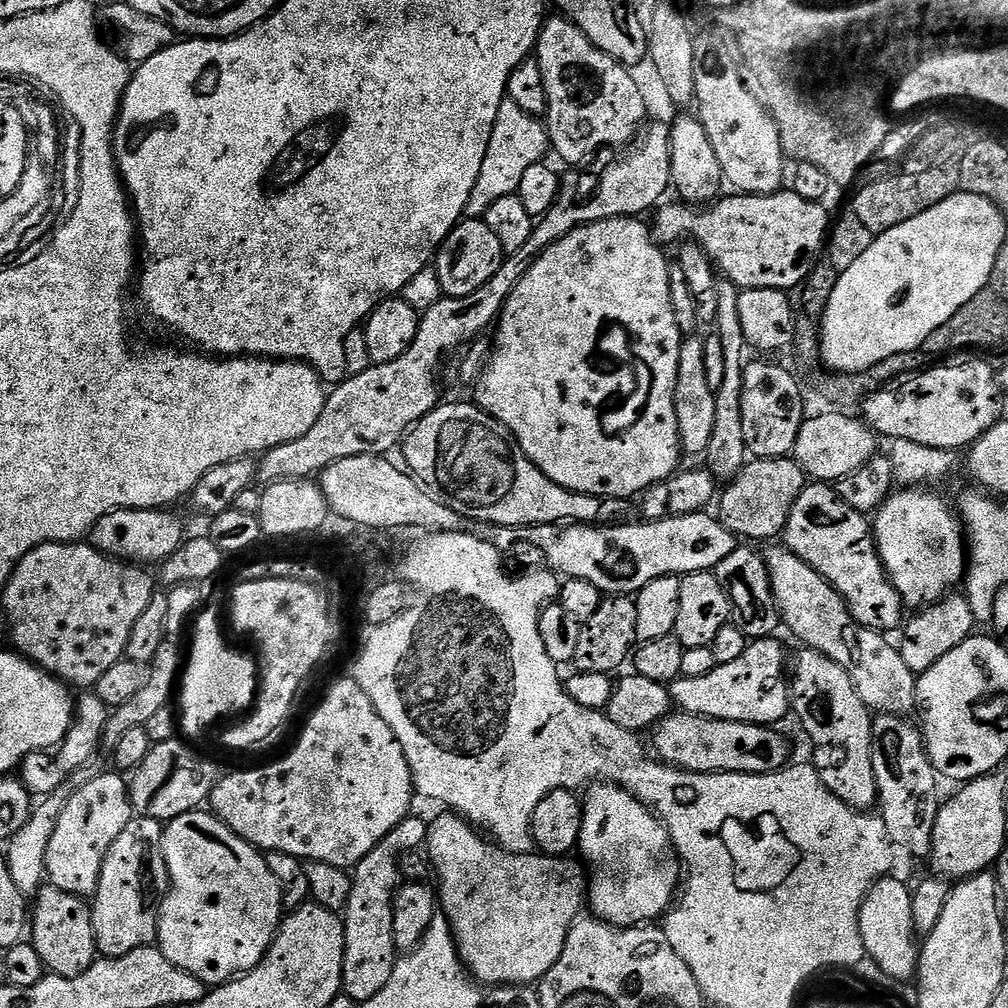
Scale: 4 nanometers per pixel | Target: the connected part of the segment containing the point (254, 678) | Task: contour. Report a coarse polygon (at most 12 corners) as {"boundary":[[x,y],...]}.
{"boundary":[[203,607],[178,686],[187,739],[255,703],[259,665]]}

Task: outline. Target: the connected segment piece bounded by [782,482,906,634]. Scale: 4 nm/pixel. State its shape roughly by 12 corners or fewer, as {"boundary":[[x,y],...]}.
{"boundary":[[805,483],[782,544],[892,634],[906,610],[869,517],[831,483]]}

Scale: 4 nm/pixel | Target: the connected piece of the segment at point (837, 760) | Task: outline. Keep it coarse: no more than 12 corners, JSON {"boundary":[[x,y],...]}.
{"boundary":[[813,648],[790,660],[790,708],[826,790],[877,807],[873,713]]}

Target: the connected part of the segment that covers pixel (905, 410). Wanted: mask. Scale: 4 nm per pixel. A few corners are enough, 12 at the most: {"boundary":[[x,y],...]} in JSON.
{"boundary":[[929,367],[862,401],[877,437],[964,450],[1001,419],[997,369]]}

